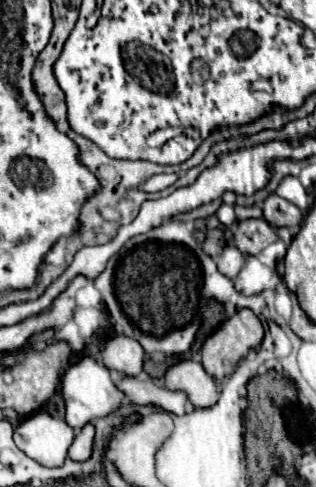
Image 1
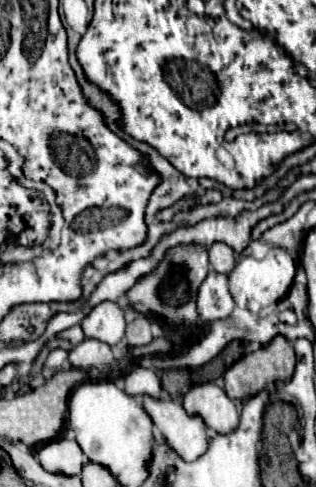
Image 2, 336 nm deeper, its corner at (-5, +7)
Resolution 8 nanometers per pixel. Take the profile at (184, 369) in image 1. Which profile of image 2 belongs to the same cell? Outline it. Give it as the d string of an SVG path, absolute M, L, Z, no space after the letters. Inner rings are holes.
M213 382L193 386L183 396L183 408L189 412L189 416L201 416L217 434L233 432L239 424L235 402Z

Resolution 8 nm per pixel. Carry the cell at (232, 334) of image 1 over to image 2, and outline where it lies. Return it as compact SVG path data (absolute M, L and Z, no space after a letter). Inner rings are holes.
M277 336L271 344L259 348L257 352L243 356L239 362L235 362L225 372L225 376L223 376L225 378L225 392L233 400L249 400L271 382L277 382L277 380L289 382L293 376L293 370L295 370L295 362L297 362L297 358L295 358L293 346L283 336Z

